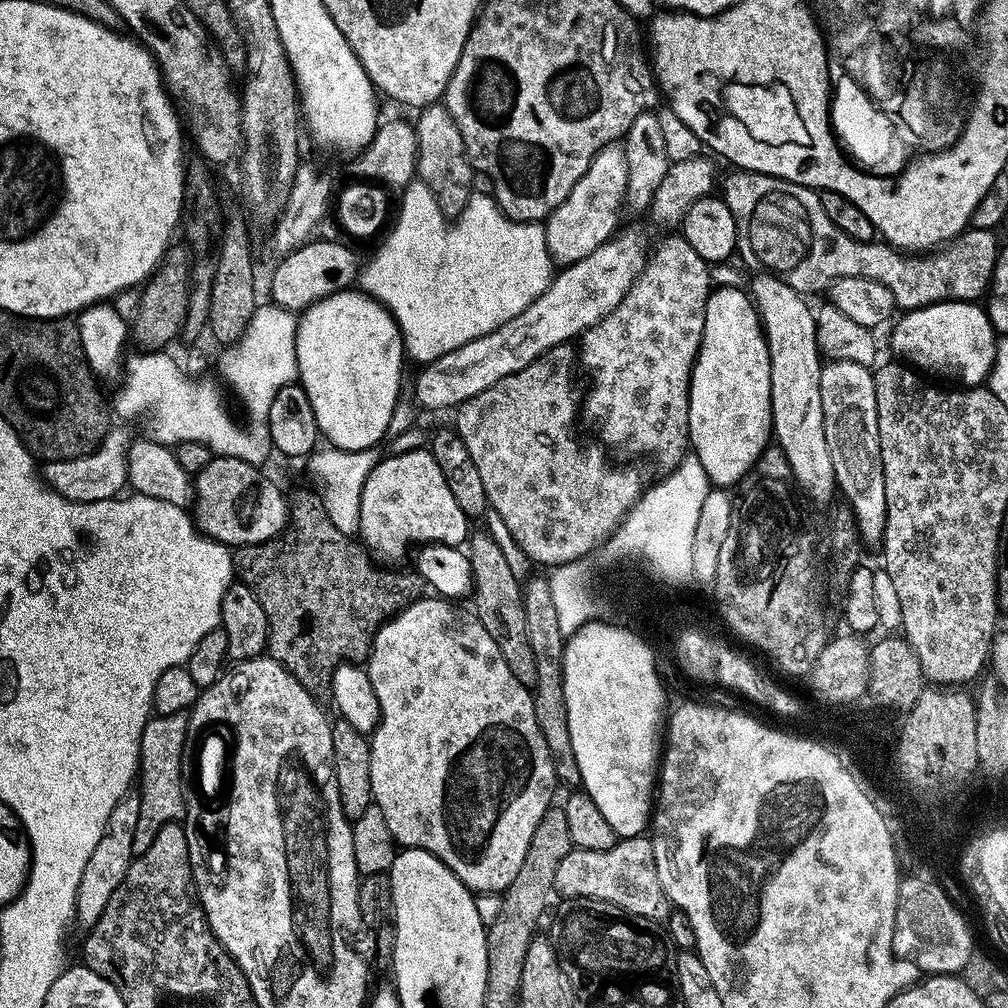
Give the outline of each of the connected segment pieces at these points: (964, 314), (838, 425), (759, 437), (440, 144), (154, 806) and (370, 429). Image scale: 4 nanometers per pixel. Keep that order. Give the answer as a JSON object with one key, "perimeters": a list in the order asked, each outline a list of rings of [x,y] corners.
{"perimeters":[[[[940,303],[905,313],[901,318],[892,336],[892,348],[915,367],[954,378],[965,387],[981,387],[991,377],[998,334],[981,305]]],[[[831,361],[822,374],[826,440],[834,464],[836,485],[853,514],[856,532],[863,545],[879,547],[886,526],[886,474],[878,427],[875,373],[857,363]]],[[[717,287],[708,299],[706,330],[692,375],[688,438],[691,451],[702,462],[702,470],[706,470],[710,482],[723,490],[739,486],[773,443],[771,354],[760,315],[751,295],[743,287]]],[[[443,103],[432,105],[419,113],[420,121],[415,121],[416,129],[416,166],[418,176],[437,199],[445,215],[449,218],[459,217],[464,207],[468,205],[468,199],[473,196],[473,173],[471,160],[468,159],[468,151],[462,142],[462,130],[454,122],[454,118],[448,113]]],[[[176,713],[159,716],[148,721],[140,743],[140,771],[138,773],[138,795],[141,800],[141,817],[134,834],[136,856],[146,854],[154,846],[154,838],[168,824],[183,821],[186,816],[186,771],[183,768],[184,743],[187,741],[188,716]]],[[[345,290],[336,292],[324,300],[317,301],[307,312],[299,317],[296,326],[296,361],[300,371],[298,381],[301,388],[306,390],[310,398],[310,406],[314,406],[316,421],[320,427],[320,435],[333,449],[340,449],[346,452],[366,451],[368,448],[377,447],[388,435],[388,427],[391,419],[394,418],[396,405],[402,400],[400,395],[400,383],[404,380],[404,362],[406,363],[406,353],[404,348],[404,336],[396,323],[395,317],[377,299],[365,294],[360,290]]]]}

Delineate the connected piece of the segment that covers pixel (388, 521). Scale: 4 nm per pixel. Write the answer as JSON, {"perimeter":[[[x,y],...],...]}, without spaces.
{"perimeter":[[[404,450],[397,455],[385,457],[369,475],[362,490],[361,526],[358,536],[369,553],[375,554],[381,561],[402,559],[411,544],[442,544],[447,548],[461,549],[469,541],[472,532],[469,525],[471,526],[470,519],[458,505],[440,465],[428,450],[410,453]]]}

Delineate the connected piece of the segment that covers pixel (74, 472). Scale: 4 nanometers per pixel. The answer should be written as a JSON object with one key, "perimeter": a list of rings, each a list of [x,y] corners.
{"perimeter":[[[109,431],[103,442],[95,452],[77,460],[57,460],[43,469],[42,476],[50,485],[52,491],[57,492],[63,500],[75,504],[93,504],[117,499],[123,488],[129,487],[128,482],[128,449],[134,443],[124,432]]]}

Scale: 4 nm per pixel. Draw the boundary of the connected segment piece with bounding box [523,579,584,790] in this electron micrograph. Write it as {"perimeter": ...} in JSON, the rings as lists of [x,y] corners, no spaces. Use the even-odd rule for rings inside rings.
{"perimeter":[[[547,579],[536,580],[526,588],[523,593],[526,625],[529,631],[531,649],[537,659],[538,680],[534,689],[536,698],[536,713],[538,714],[538,726],[542,726],[542,738],[546,738],[546,746],[550,750],[550,758],[554,762],[557,781],[564,784],[568,790],[583,789],[582,770],[578,770],[578,758],[574,754],[574,742],[570,738],[570,714],[566,706],[566,690],[564,689],[564,649],[566,647],[566,631],[560,625],[561,609],[554,606],[552,601],[552,585]]]}

